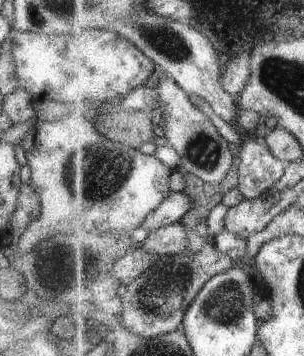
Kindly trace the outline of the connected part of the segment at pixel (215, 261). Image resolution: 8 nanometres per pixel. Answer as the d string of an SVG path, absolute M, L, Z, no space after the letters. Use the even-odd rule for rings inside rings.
M210 244L194 254L185 252L163 256L127 287L124 306L114 313L120 315L119 322L123 327L147 338L173 332L182 326L185 311L203 286L215 275L231 270L234 262L227 253L221 252L216 246L212 248Z

